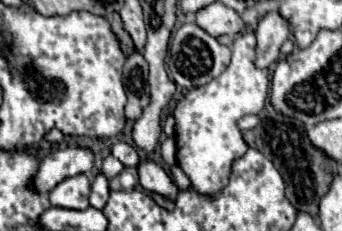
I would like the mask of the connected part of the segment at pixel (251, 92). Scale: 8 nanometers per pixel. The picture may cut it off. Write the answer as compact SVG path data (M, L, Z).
M252 30L242 32L234 44L232 44L232 60L228 64L228 68L214 78L212 82L190 90L176 106L174 116L176 116L176 160L178 166L188 174L188 178L192 180L192 186L202 192L202 194L216 194L218 190L222 190L228 184L228 176L230 176L230 166L236 158L240 158L246 152L246 142L236 126L236 120L240 120L246 114L252 112L262 112L266 98L270 94L270 68L258 68L256 66L256 34Z

